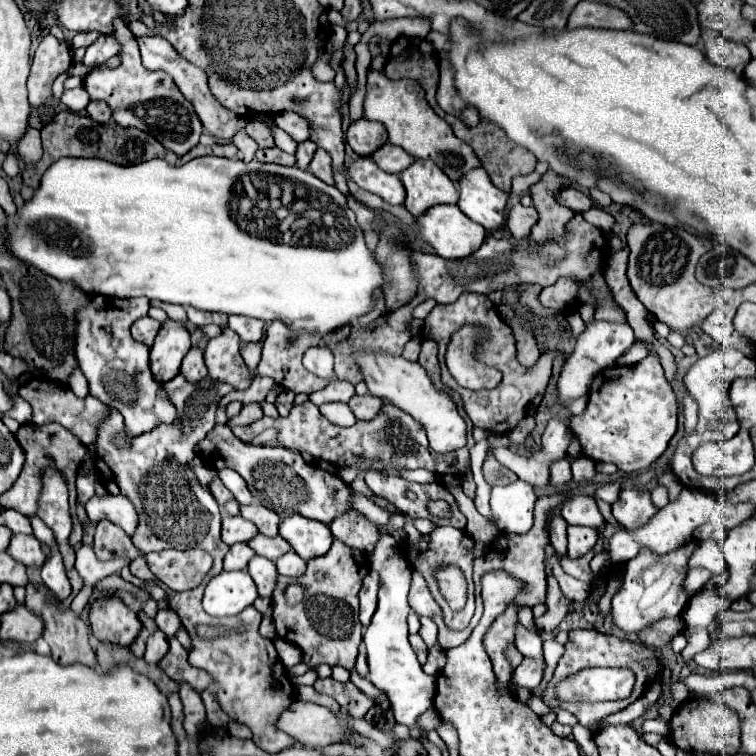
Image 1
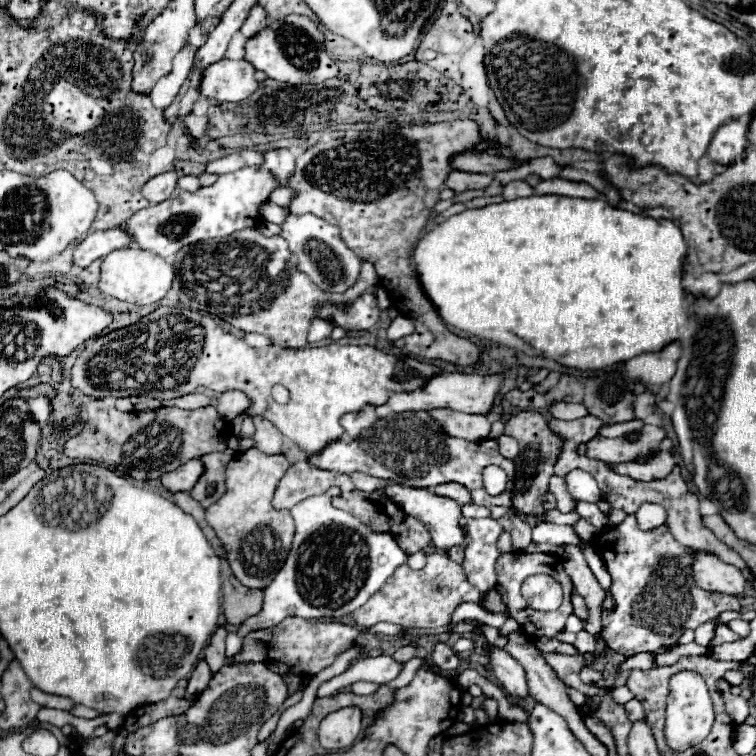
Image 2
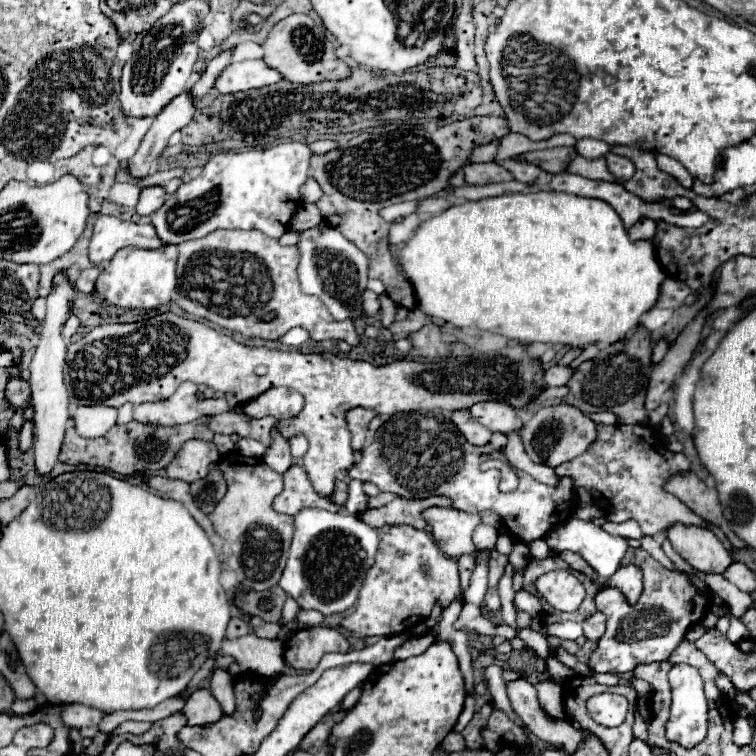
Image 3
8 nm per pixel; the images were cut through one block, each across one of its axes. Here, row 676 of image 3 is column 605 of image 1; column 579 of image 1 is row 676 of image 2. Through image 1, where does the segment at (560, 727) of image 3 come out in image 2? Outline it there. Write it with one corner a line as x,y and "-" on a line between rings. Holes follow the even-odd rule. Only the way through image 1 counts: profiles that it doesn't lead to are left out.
486,646
484,650
488,652
492,672
494,672
496,680
502,684
502,688
504,688
510,696
520,696
520,698
524,698
524,696
528,694
528,684
526,684
524,668
522,668
504,648

